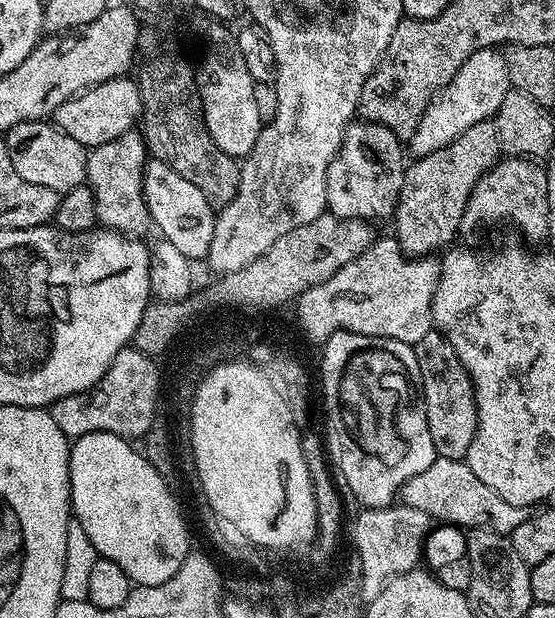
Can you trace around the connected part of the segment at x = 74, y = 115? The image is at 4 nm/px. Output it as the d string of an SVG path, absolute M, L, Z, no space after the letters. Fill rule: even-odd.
M132 77L112 78L89 90L83 90L74 98L68 98L55 115L55 125L67 136L79 140L87 148L107 144L134 129L141 118L141 93Z

